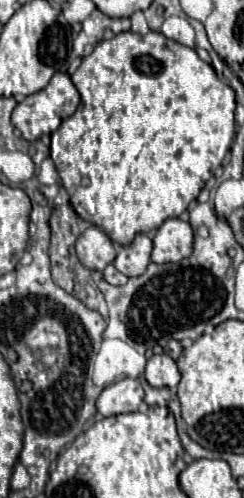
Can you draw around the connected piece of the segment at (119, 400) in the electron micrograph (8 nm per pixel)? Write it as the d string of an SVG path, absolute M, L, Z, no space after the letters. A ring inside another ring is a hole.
M124 378L120 382L114 382L106 386L98 400L96 408L100 416L116 416L116 414L128 414L138 412L144 398L144 390L136 378Z

